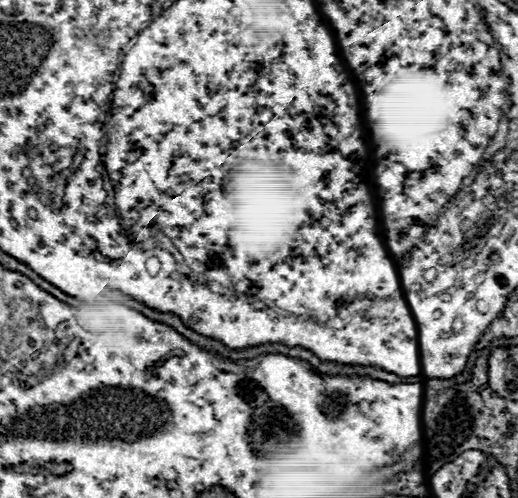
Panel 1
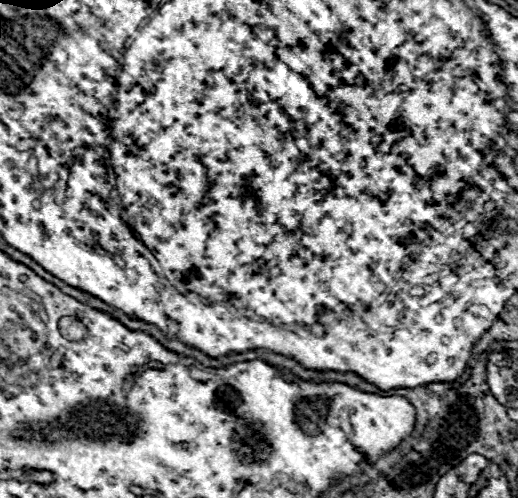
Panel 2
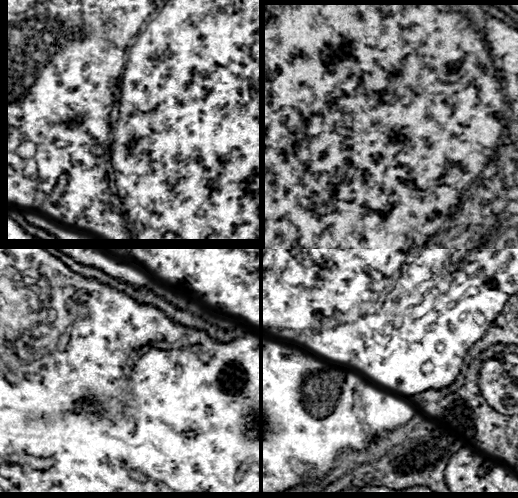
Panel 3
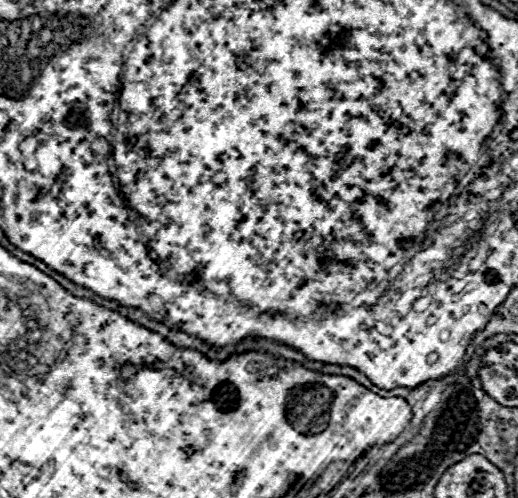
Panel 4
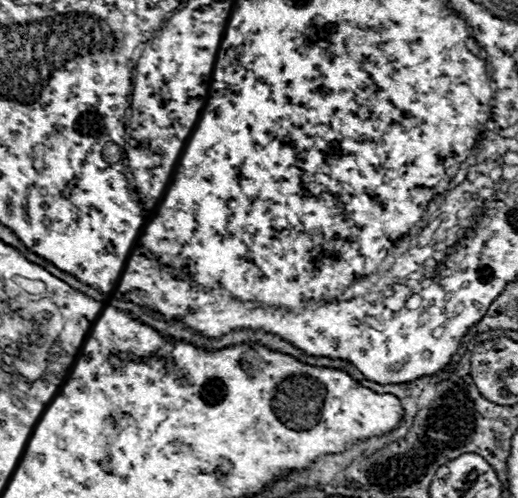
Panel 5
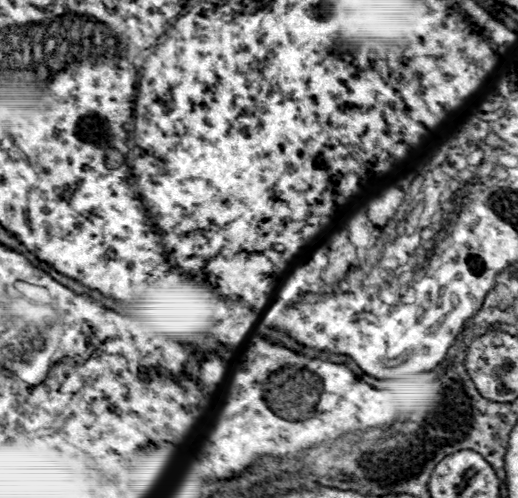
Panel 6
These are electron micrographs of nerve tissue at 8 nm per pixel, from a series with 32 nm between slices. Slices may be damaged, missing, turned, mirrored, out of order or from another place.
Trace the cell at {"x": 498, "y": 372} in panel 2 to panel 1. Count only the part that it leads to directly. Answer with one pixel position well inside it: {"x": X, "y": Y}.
{"x": 515, "y": 372}

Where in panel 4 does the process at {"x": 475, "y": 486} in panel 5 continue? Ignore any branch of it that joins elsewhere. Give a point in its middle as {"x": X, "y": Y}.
{"x": 473, "y": 494}

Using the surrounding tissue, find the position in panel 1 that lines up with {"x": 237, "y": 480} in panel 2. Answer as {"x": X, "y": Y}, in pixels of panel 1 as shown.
{"x": 257, "y": 469}

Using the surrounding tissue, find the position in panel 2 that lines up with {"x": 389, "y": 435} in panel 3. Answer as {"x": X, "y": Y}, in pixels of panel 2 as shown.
{"x": 378, "y": 455}

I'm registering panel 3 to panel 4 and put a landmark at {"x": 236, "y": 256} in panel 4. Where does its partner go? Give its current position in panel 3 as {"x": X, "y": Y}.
{"x": 226, "y": 266}

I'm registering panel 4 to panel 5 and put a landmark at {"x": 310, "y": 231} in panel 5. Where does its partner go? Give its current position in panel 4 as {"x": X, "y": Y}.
{"x": 320, "y": 235}

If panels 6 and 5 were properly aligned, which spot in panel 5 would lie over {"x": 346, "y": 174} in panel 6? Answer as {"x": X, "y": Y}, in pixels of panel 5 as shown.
{"x": 312, "y": 151}

